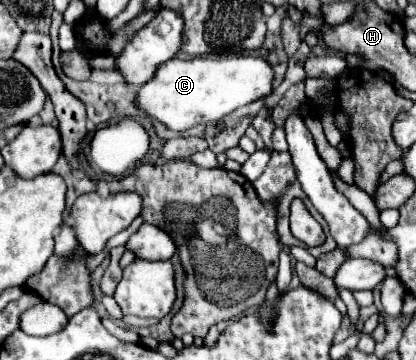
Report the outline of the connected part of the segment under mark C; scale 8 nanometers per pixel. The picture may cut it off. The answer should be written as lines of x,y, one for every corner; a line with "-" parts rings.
242,54
233,58
202,56
192,60
172,58
164,62
156,76
138,90
136,104
150,118
164,122
170,130
190,130
196,124
208,124
224,118
240,106
266,98
272,92
274,70
260,58

